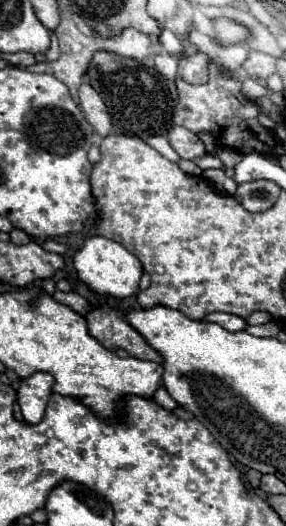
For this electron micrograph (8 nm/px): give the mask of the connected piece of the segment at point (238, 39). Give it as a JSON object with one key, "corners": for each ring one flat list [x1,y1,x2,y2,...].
{"corners":[[216,19,214,27,218,31,218,43,222,43,222,45,244,43,248,39,248,29,230,19]]}

